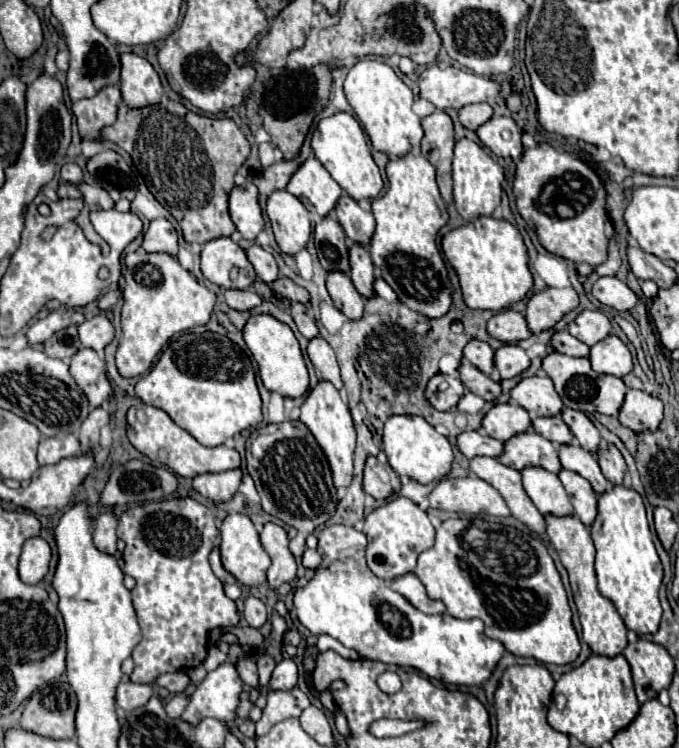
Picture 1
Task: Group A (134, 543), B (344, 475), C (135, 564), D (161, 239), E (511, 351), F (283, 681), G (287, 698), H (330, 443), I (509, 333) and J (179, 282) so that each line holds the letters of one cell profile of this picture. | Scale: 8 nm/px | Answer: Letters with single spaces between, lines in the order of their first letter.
A C
B H
D
E
F
G
I
J

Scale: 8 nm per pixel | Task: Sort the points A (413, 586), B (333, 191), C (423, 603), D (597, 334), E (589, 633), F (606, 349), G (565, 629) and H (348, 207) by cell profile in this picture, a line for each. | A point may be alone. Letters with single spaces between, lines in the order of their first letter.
A C
B
D
E
F
G
H

